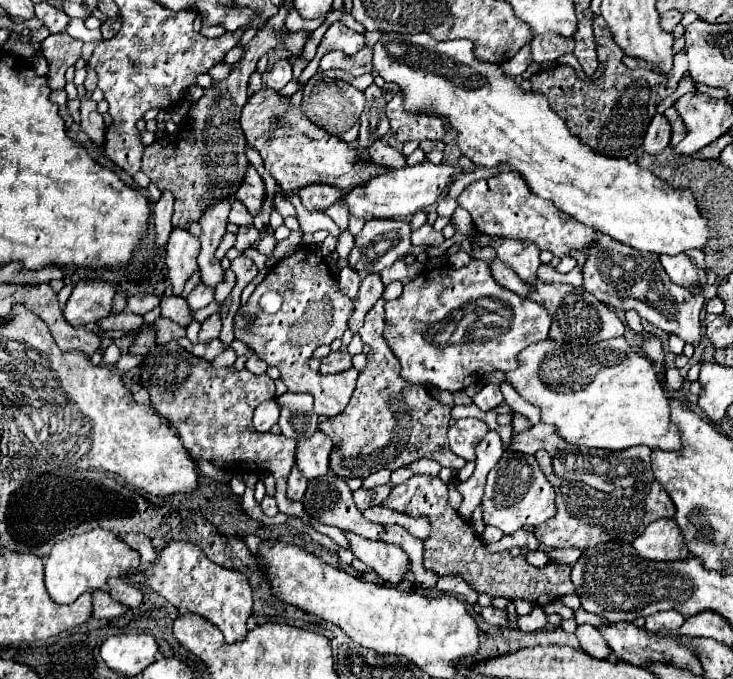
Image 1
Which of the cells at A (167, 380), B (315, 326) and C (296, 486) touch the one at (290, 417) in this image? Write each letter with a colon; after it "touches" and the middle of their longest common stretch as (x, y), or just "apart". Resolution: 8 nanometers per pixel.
A: touches (289, 437)
B: touches (312, 396)
C: apart

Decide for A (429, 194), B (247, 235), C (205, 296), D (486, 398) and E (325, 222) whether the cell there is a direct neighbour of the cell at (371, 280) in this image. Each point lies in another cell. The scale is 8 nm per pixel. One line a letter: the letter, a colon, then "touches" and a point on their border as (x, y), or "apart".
A: apart
B: apart
C: apart
D: apart
E: apart

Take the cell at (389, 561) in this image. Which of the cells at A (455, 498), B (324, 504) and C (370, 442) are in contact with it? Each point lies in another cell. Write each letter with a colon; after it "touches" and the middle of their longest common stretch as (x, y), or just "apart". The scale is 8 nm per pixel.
A: apart
B: touches (362, 536)
C: apart

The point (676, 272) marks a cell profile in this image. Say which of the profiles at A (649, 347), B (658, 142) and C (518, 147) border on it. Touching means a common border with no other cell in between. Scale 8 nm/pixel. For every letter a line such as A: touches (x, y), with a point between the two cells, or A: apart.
A: apart
B: apart
C: touches (673, 255)

